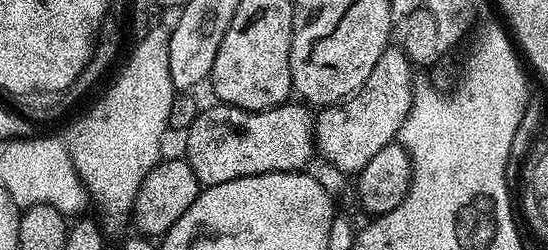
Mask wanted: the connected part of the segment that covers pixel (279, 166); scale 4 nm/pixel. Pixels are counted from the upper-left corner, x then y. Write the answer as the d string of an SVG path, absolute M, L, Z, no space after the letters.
M287 102L263 112L249 112L243 108L233 108L230 104L215 103L215 108L203 107L196 122L184 133L186 152L184 159L190 163L199 185L211 188L220 182L232 182L232 178L244 178L269 172L301 172L316 156L315 121L316 116L305 103Z

